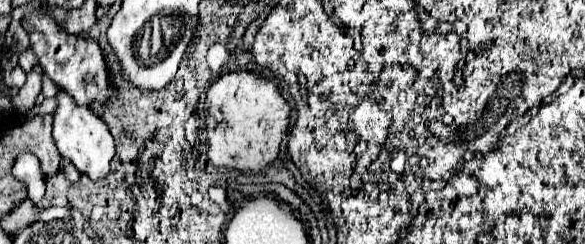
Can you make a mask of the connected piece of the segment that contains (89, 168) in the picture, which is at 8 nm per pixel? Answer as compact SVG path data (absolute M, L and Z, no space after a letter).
M65 91L57 93L57 101L59 101L59 107L53 113L53 117L55 117L53 141L55 141L61 157L71 161L75 165L75 169L79 173L87 175L89 179L93 179L93 181L103 179L109 173L111 159L115 157L115 143L109 133L109 127L97 113L93 113L89 107L77 105L73 101L73 97L69 97Z

